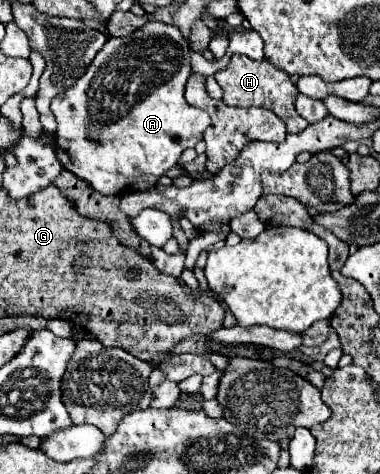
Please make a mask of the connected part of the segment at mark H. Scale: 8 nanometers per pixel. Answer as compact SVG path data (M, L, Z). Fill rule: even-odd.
M232 54L230 64L224 70L216 72L214 78L220 84L220 88L224 90L224 102L228 106L240 106L240 108L260 106L260 108L268 108L268 110L276 112L282 120L286 120L288 134L302 132L308 126L308 122L304 122L294 110L294 102L296 102L296 96L298 96L296 84L290 80L288 72L276 68L270 60L262 58L258 62L258 60L252 60L252 58L244 56L244 54Z

